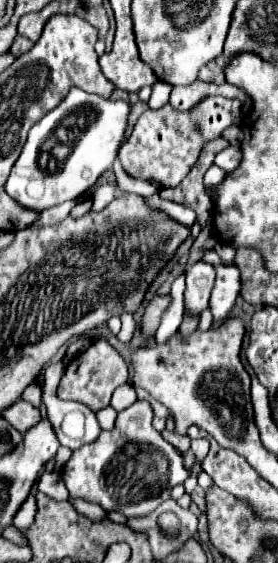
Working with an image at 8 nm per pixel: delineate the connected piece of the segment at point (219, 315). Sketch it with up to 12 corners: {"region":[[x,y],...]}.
{"region":[[214,250],[204,260],[216,268],[210,308],[214,322],[228,318],[240,294],[240,270]]}

